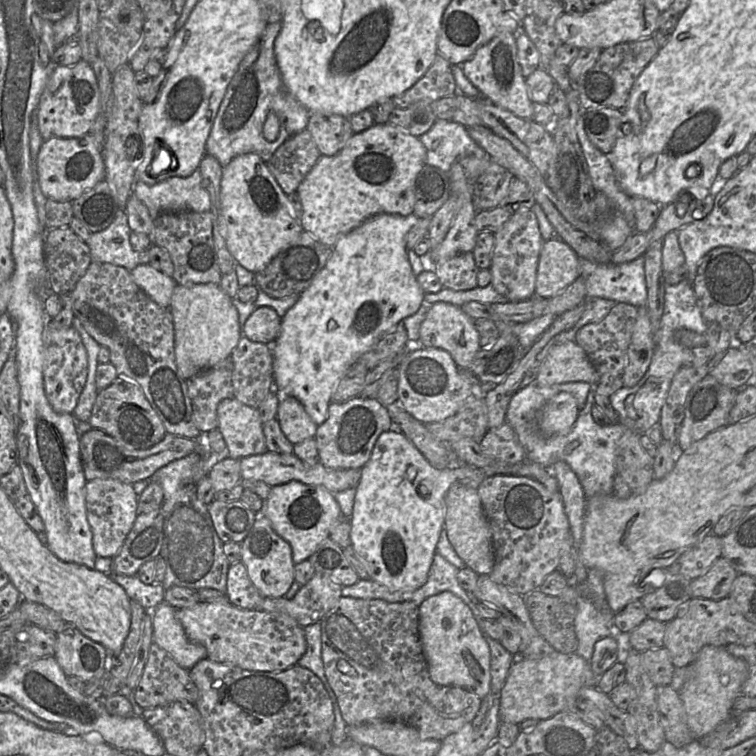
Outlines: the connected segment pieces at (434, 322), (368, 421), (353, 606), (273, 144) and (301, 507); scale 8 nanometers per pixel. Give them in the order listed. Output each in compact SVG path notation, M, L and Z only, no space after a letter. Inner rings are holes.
M436 302L431 305L420 325L419 344L421 347L434 347L447 351L461 370L469 368L477 352L481 349L480 337L474 320L460 306L447 302Z
M355 397L343 403L331 402L328 418L318 426L315 441L319 462L330 469L362 469L382 432L391 428L389 410L377 398Z
M341 597L337 604L322 618L321 648L322 662L326 678L334 691L341 714L347 725L360 725L371 721L401 721L416 728L423 739L442 741L447 736L460 730L466 723L472 722L480 709L481 701L475 693L461 687L440 686L435 684L428 672L428 665L423 654L419 635L419 606L410 601L390 603L381 599L360 599Z
M282 22L266 24L260 41L243 59L226 90L206 144L206 153L215 157L222 167L235 157L247 153L257 154L266 163L278 147L292 136L304 131L308 126L311 112L286 90L276 63L275 41L281 29ZM270 113L274 113L279 119L279 134L273 141L267 141L263 136L264 124Z
M297 481L273 486L263 502L260 515L266 517L274 531L289 543L294 565L309 559L320 544L330 537L334 524L343 517L333 493L321 486L305 485Z

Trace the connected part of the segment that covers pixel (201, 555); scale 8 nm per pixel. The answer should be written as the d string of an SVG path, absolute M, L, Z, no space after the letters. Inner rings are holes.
M192 453L174 460L158 469L149 479L137 481L132 486L138 496L151 481L159 483L163 489L161 511L165 523L164 541L160 551L160 556L166 563L163 588L167 590L179 586L194 591L213 589L226 594L230 563L223 551L224 543L213 526L208 506L197 499L197 483L193 481L194 471L200 458L199 453Z

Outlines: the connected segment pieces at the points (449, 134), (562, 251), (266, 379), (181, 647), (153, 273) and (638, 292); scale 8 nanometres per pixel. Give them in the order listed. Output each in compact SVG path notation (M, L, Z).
M437 120L419 139L427 151L426 164L446 173L460 159L470 155L485 156L484 150L470 137L467 129L450 120Z
M559 237L543 242L536 281L535 295L550 298L558 295L579 276L579 257Z
M240 338L231 355L233 398L258 409L274 389L273 354L270 345Z
M162 602L152 610L153 642L180 666L190 670L207 656L204 646L188 639L177 617L177 609Z
M139 264L130 271L134 282L157 304L170 308L171 297L177 286L169 277L149 264Z
M645 257L622 264L598 264L585 284L588 299L601 297L636 307L647 306Z

